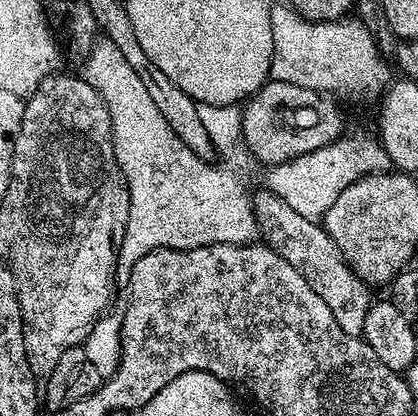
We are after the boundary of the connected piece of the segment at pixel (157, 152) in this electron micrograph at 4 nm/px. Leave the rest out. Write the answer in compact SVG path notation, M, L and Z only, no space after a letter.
M105 40L95 41L90 48L91 54L102 54L102 88L99 90L104 104L108 108L108 116L112 116L112 144L114 155L122 175L126 178L126 187L130 203L126 209L126 231L120 239L120 258L126 264L133 264L153 250L167 246L173 250L192 250L201 246L216 244L236 244L244 246L255 241L258 225L254 219L252 194L242 183L238 174L225 170L222 166L210 166L207 159L196 156L172 128L168 128L168 120L156 109L156 103L148 96L148 91L136 76L136 71L124 60L120 48Z

